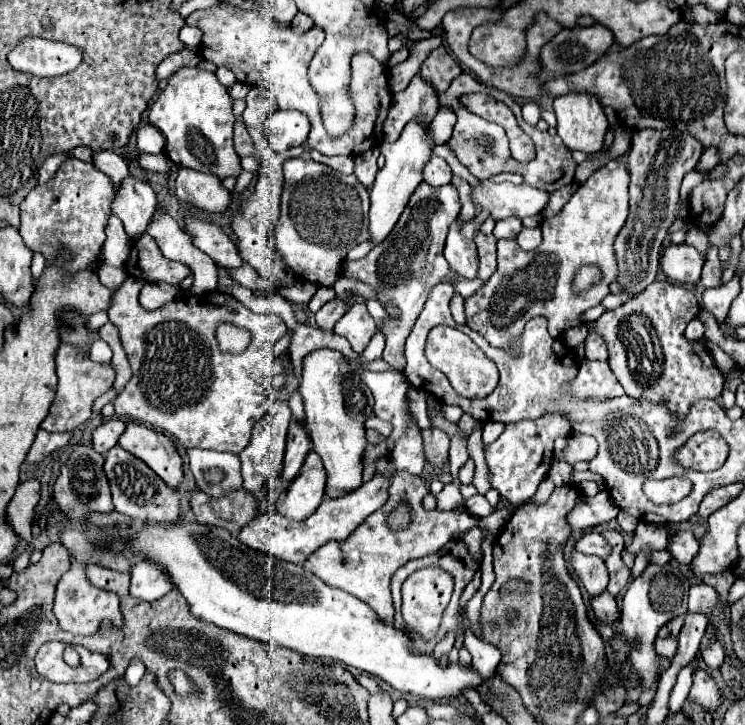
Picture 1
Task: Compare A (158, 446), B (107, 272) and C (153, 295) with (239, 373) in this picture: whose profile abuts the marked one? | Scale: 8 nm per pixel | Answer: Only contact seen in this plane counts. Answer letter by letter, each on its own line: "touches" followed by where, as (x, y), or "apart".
A: touches (154, 428)
B: touches (121, 283)
C: touches (156, 308)

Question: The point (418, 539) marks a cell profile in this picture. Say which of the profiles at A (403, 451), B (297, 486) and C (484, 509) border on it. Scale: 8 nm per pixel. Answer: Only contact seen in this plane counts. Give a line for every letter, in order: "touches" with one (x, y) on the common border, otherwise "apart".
A: touches (407, 472)
B: apart
C: touches (472, 514)

